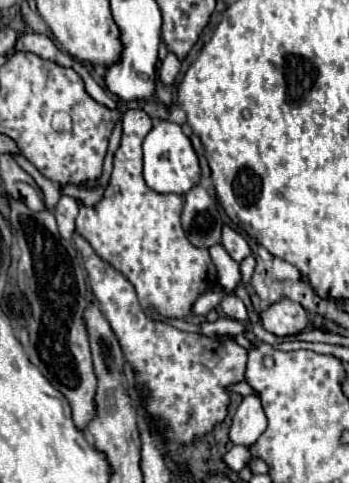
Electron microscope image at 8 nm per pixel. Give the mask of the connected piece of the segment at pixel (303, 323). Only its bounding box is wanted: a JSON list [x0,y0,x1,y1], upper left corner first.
[261,298,309,336]

